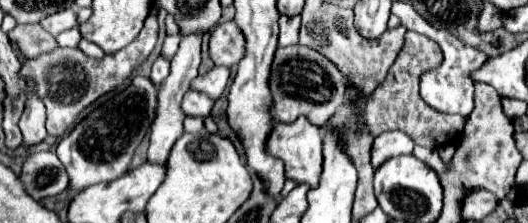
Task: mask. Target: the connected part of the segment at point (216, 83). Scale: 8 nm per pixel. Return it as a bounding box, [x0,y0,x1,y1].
[191,66,229,100]

